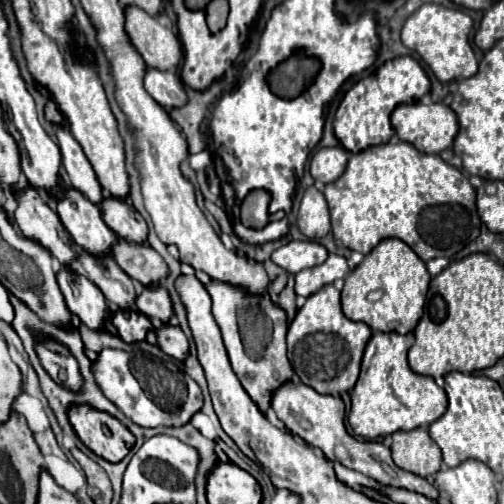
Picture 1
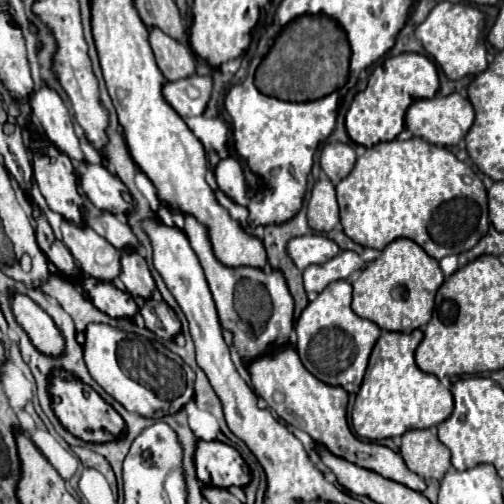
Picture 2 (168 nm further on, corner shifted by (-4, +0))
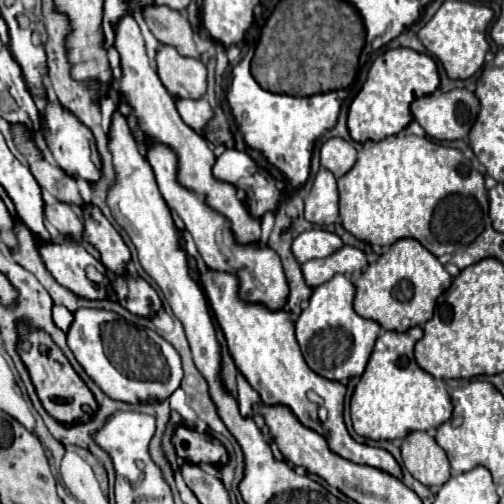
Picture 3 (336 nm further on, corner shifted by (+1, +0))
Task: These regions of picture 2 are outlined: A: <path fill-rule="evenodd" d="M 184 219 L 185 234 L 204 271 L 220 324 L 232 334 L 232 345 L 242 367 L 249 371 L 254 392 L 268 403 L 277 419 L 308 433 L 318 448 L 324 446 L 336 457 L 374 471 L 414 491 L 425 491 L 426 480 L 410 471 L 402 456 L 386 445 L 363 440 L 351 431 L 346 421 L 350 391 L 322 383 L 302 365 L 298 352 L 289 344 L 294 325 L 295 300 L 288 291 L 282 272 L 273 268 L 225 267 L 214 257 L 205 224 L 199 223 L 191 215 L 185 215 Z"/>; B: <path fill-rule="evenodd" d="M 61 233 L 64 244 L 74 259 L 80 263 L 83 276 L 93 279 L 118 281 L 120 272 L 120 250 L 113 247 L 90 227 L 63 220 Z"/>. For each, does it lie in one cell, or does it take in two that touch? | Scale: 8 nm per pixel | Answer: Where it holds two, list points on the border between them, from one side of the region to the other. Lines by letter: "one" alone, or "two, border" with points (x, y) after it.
A: two, border (289, 344), (256, 358), (247, 368)
B: one

